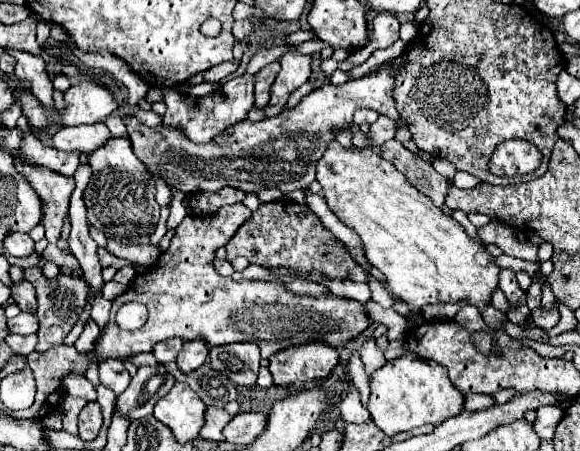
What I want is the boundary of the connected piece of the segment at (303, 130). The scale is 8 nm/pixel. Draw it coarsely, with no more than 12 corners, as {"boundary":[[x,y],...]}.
{"boundary":[[403,55],[209,143],[125,119],[169,189],[305,189],[359,107],[398,121]]}

